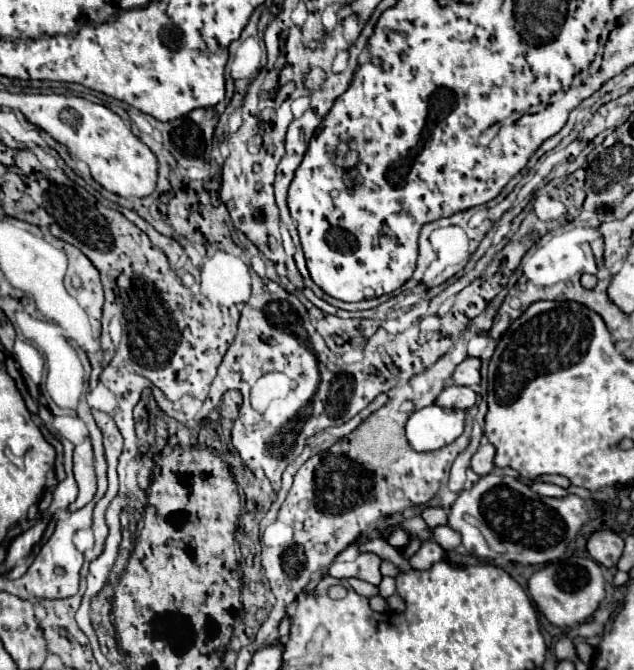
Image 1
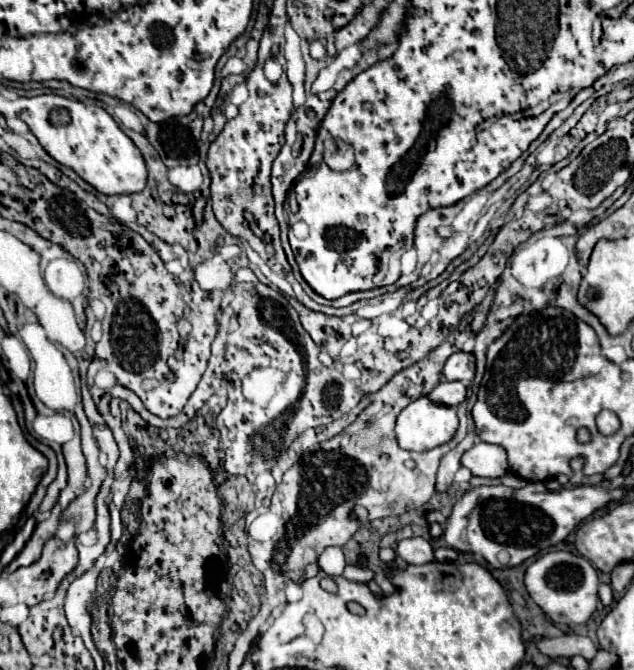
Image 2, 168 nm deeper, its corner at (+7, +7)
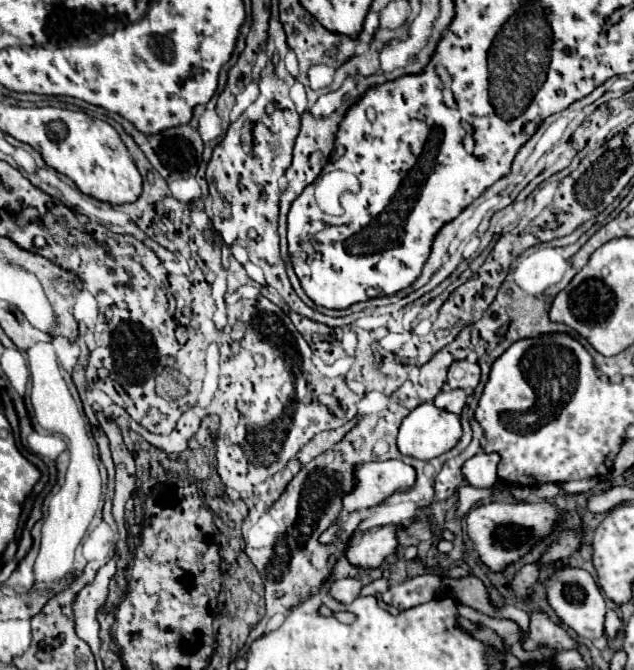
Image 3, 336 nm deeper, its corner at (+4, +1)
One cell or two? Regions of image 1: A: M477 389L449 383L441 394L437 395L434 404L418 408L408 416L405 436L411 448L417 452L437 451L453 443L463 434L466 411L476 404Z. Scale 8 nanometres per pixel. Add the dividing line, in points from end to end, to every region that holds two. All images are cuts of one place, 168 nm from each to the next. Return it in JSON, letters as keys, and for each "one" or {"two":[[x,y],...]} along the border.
{"A":{"two":[[434,404],[444,407],[461,408],[465,412]]}}

